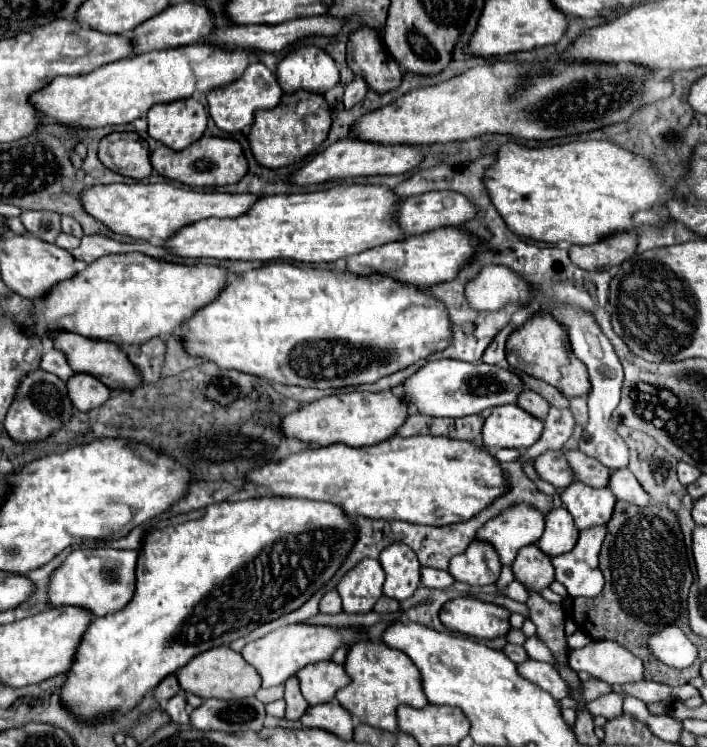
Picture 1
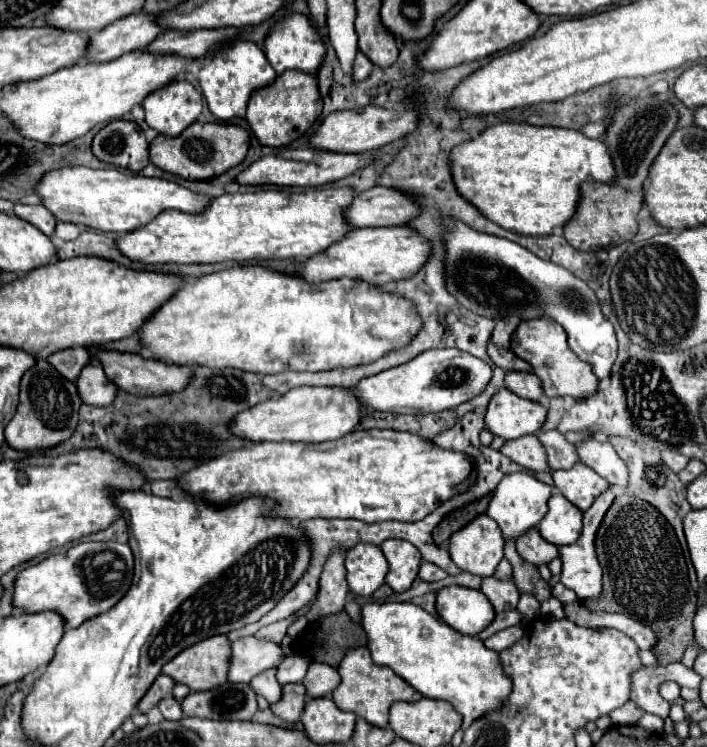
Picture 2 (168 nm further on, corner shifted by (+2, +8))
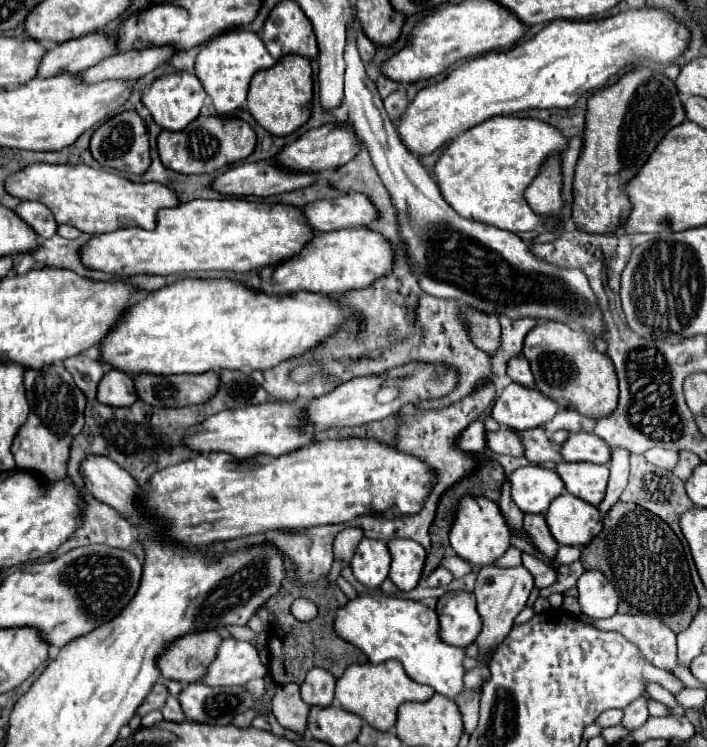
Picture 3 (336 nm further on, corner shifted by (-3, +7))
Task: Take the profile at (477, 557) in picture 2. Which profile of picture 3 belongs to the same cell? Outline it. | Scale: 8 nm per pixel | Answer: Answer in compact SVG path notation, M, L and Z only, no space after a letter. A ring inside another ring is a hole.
M463 495L459 499L455 523L451 525L451 531L449 531L449 541L461 559L475 565L491 565L497 557L501 557L507 551L509 537L511 537L511 531L505 519L501 517L497 503L493 503L487 497L471 497L471 495Z

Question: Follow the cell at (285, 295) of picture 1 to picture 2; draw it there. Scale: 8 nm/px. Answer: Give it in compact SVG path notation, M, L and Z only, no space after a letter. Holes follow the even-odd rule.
M248 264L206 274L194 284L184 284L172 300L144 322L140 340L154 358L178 366L196 362L208 368L238 368L256 374L276 374L286 370L324 372L332 368L372 364L372 360L380 360L380 356L386 356L388 352L406 348L420 328L422 320L416 316L416 308L402 296L392 296L392 292L380 286L352 278L312 284L298 274L284 274Z

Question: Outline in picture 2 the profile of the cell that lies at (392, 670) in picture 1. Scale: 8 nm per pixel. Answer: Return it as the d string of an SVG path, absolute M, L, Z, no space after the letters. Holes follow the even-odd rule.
M366 646L352 648L352 652L348 652L348 656L344 656L344 660L340 662L338 672L342 676L342 682L332 692L332 700L336 700L336 706L340 706L346 712L356 712L356 716L368 720L368 724L376 724L378 728L388 726L388 708L392 702L416 702L422 698L420 692L416 692L404 678L400 678L388 666L374 664Z

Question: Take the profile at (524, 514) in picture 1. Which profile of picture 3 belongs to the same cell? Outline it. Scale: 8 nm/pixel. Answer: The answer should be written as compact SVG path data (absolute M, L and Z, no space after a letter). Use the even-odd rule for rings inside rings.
M527 465L511 473L511 499L523 513L545 513L549 503L565 489L561 477L551 467Z

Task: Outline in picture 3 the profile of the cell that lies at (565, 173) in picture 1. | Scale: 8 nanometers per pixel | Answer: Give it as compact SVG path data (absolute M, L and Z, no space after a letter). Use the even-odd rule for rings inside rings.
M491 117L489 121L467 129L445 147L439 161L433 165L433 177L443 199L459 215L513 233L533 231L541 229L545 223L531 211L523 191L535 179L543 165L541 161L553 153L563 153L565 149L567 139L553 125L539 119Z

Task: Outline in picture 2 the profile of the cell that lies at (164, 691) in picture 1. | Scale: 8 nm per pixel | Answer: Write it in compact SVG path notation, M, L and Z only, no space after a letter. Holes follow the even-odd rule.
M160 674L156 680L154 680L154 684L150 686L150 690L146 692L146 696L138 702L138 710L140 712L148 712L152 706L156 706L158 704L158 700L162 700L164 696L168 696L168 694L172 694L172 688L174 688L174 680L172 678L168 678L168 676L164 676L164 674Z

